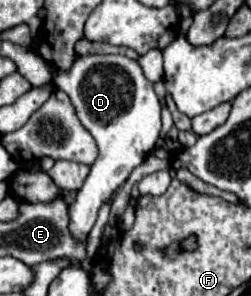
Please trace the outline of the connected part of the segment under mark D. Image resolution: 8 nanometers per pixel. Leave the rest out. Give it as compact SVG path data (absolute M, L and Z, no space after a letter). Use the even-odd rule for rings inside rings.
M80 56L68 72L54 70L54 86L68 94L78 120L94 136L100 150L84 186L68 208L70 236L78 242L86 242L100 206L110 200L110 196L128 180L130 172L154 150L162 130L160 102L138 62L126 56Z

